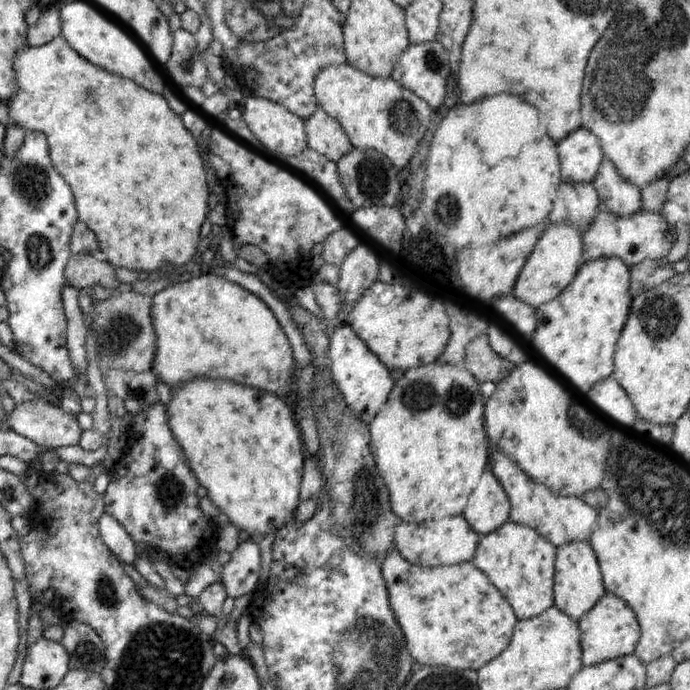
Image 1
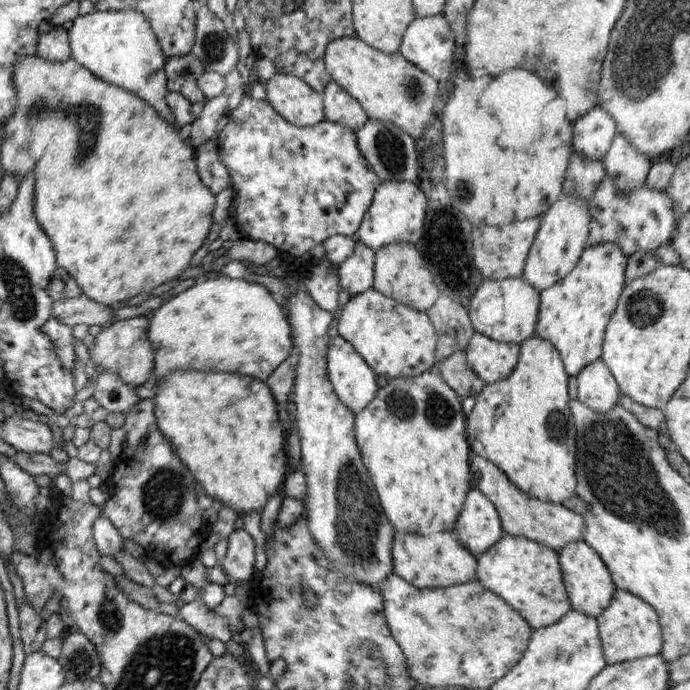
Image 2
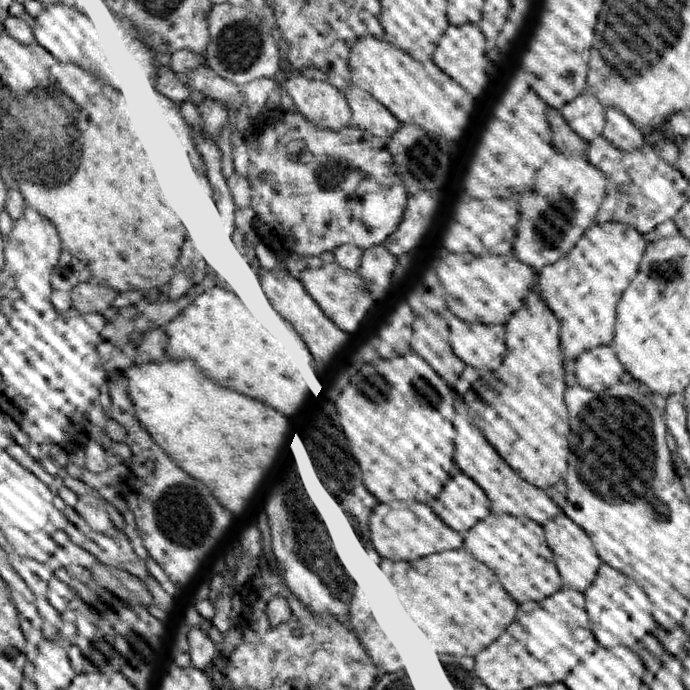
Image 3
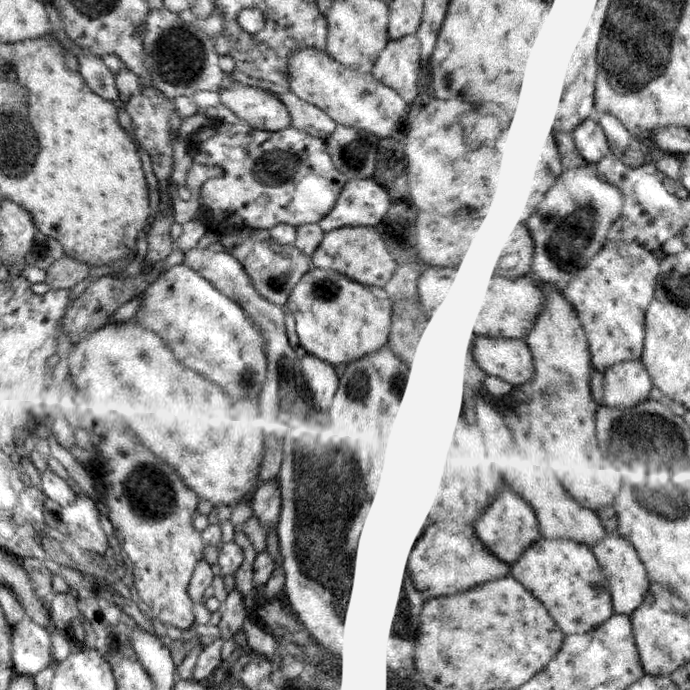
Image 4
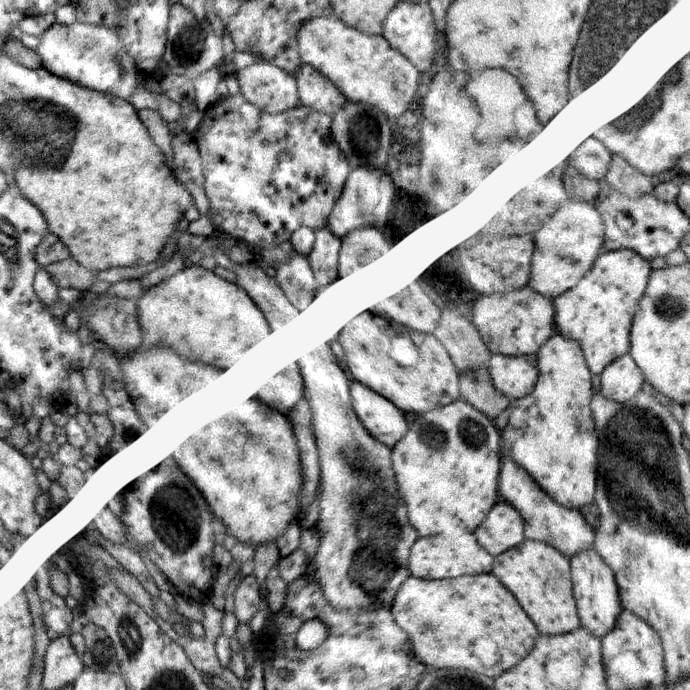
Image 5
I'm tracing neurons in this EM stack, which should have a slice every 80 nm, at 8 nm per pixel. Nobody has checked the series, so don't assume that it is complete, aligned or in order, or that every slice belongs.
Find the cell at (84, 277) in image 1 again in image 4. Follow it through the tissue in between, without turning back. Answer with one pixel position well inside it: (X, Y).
(66, 273)

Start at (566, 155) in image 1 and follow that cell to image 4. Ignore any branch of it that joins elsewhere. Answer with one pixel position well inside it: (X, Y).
(590, 139)

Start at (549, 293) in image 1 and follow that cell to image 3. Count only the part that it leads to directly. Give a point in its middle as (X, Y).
(570, 189)

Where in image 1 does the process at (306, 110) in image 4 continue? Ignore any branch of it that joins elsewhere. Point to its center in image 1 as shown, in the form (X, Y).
(323, 134)

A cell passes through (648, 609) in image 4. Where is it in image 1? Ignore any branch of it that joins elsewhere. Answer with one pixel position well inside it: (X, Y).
(611, 630)

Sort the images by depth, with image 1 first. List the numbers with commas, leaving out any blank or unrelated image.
1, 2, 5, 3, 4

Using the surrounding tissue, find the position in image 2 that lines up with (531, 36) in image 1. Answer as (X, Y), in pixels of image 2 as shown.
(546, 16)

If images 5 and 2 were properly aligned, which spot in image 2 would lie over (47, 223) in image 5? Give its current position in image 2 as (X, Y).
(56, 259)

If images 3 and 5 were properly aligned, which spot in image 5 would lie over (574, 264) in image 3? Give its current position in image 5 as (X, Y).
(587, 286)

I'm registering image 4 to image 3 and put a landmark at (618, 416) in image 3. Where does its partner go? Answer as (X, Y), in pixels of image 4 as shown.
(650, 439)

